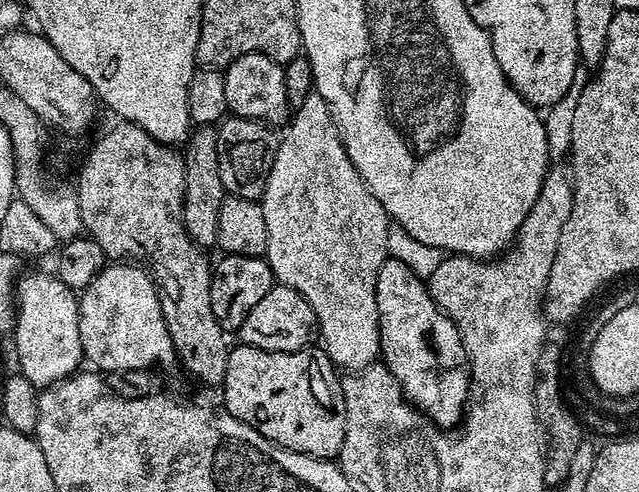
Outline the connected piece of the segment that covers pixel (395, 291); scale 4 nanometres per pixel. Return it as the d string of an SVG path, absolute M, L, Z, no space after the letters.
M388 258L378 272L376 303L380 313L380 358L382 365L394 375L401 395L409 406L426 415L435 426L459 427L469 403L469 358L458 328L442 313L430 296L425 279L419 278L402 260Z

